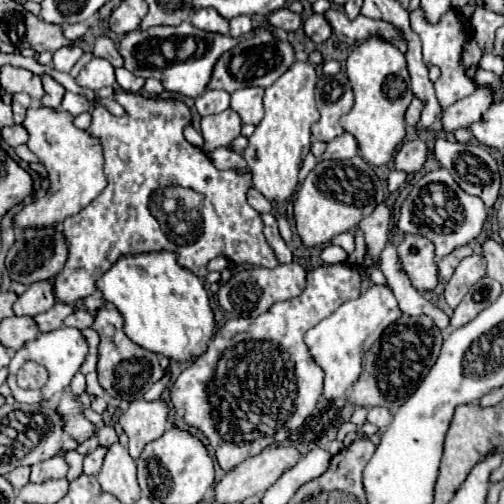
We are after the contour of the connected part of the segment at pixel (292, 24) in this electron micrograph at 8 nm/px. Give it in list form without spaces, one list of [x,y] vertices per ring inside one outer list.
[[[278,9],[276,13],[272,13],[268,17],[268,21],[270,21],[270,25],[284,29],[286,33],[296,33],[303,23],[300,13],[292,13],[288,9]]]

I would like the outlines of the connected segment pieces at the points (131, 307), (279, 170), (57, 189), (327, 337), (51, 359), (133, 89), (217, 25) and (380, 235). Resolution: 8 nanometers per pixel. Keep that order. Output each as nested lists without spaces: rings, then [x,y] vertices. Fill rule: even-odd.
[[[162,249],[152,253],[124,255],[96,281],[96,289],[124,317],[124,333],[144,349],[162,353],[172,361],[192,361],[206,351],[206,345],[214,333],[214,315],[210,309],[208,293],[202,281],[190,269],[178,265],[176,253]]]
[[[294,61],[292,67],[264,91],[266,113],[254,135],[248,139],[248,147],[242,151],[242,157],[254,175],[254,187],[270,201],[286,201],[296,191],[298,171],[310,151],[310,127],[320,119],[314,101],[314,87],[314,65]]]
[[[48,107],[28,109],[26,119],[22,123],[30,135],[28,149],[40,159],[40,163],[48,171],[50,187],[48,193],[26,205],[20,213],[14,215],[12,223],[16,229],[42,229],[44,225],[62,223],[64,217],[72,217],[80,213],[94,197],[98,197],[106,185],[104,177],[104,157],[98,139],[90,137],[86,131],[80,131],[72,125],[72,115],[66,111],[54,111]]]
[[[370,285],[366,293],[358,299],[346,301],[330,317],[320,321],[316,327],[306,331],[304,343],[310,357],[324,371],[324,401],[336,401],[346,395],[346,391],[358,381],[362,371],[362,357],[372,347],[372,343],[382,335],[382,331],[400,317],[400,309],[394,293],[382,285]]]
[[[62,327],[62,329],[56,329],[56,331],[50,331],[50,333],[40,333],[34,341],[26,343],[20,351],[16,351],[16,355],[12,357],[10,361],[10,373],[8,373],[8,387],[12,391],[12,397],[18,401],[18,403],[40,403],[40,401],[46,401],[46,399],[52,399],[56,393],[60,393],[62,389],[66,389],[72,381],[72,377],[80,371],[84,359],[88,355],[88,343],[86,339],[82,337],[82,333],[74,327]],[[26,361],[36,361],[40,365],[48,365],[48,373],[50,373],[50,379],[48,379],[48,385],[42,387],[40,391],[28,391],[28,389],[20,389],[16,385],[16,373],[18,369],[26,363]]]
[[[124,67],[116,69],[116,83],[120,85],[120,89],[124,89],[128,93],[140,93],[144,89],[144,79],[128,73]]]
[[[214,9],[194,11],[190,23],[196,25],[198,29],[208,31],[208,33],[224,33],[224,35],[228,35],[228,21],[224,17],[220,17]]]
[[[380,203],[368,217],[364,217],[364,221],[360,221],[360,229],[364,231],[364,239],[366,239],[366,255],[378,263],[380,253],[384,249],[384,245],[388,243],[388,235],[392,229],[392,213],[390,209]]]

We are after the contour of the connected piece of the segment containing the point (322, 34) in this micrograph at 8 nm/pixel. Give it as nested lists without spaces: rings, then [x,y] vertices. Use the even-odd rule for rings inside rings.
[[[312,15],[312,17],[308,17],[306,21],[304,21],[304,31],[306,31],[306,35],[314,41],[314,43],[322,43],[322,41],[326,41],[328,37],[330,37],[330,33],[332,33],[332,27],[328,25],[328,21],[324,19],[324,15]]]

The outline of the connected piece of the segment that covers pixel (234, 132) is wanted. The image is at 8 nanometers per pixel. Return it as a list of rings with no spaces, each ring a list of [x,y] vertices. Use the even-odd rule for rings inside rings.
[[[226,109],[224,113],[218,115],[202,117],[200,121],[200,131],[204,137],[202,149],[206,153],[212,153],[216,147],[230,145],[240,135],[240,129],[242,129],[242,121],[232,109]]]

